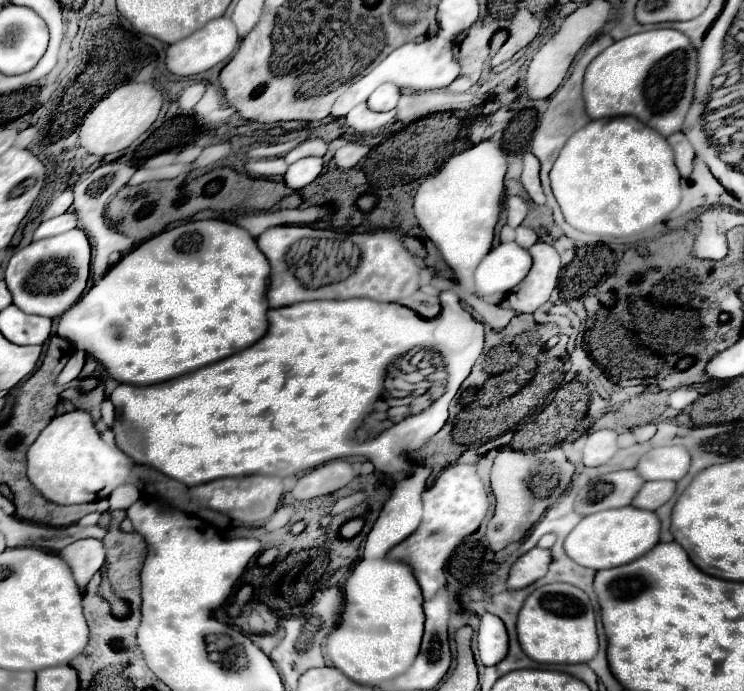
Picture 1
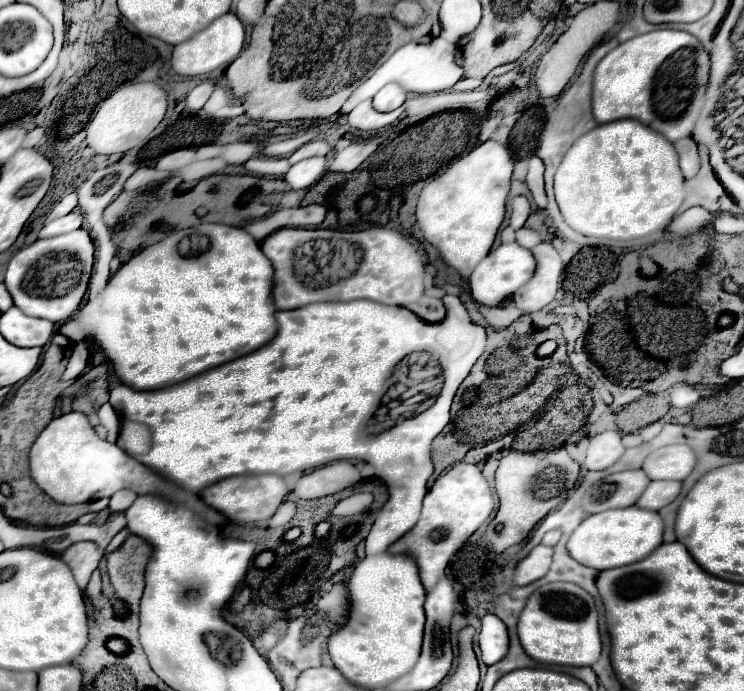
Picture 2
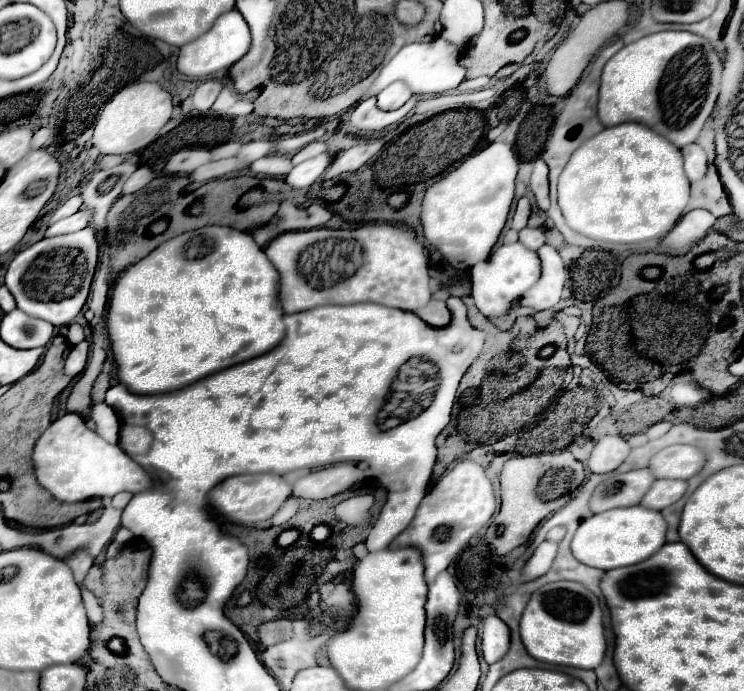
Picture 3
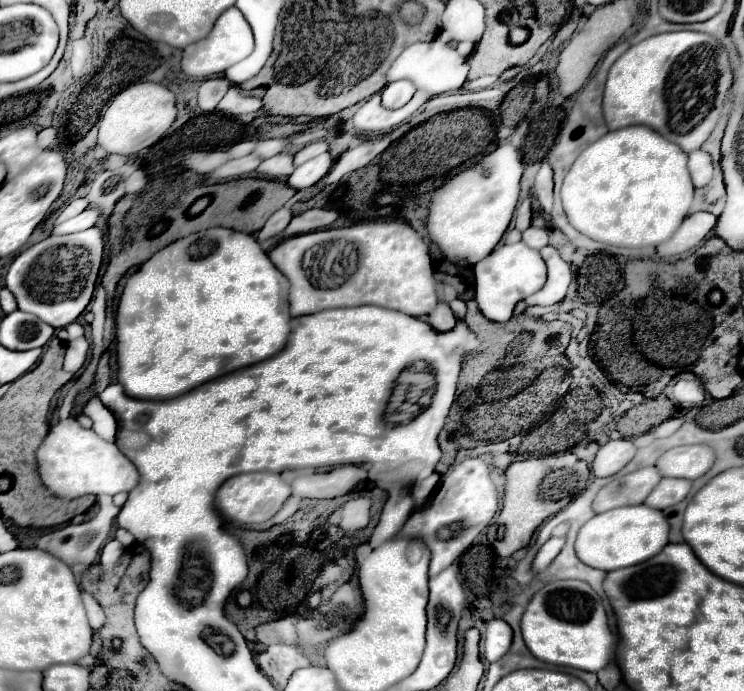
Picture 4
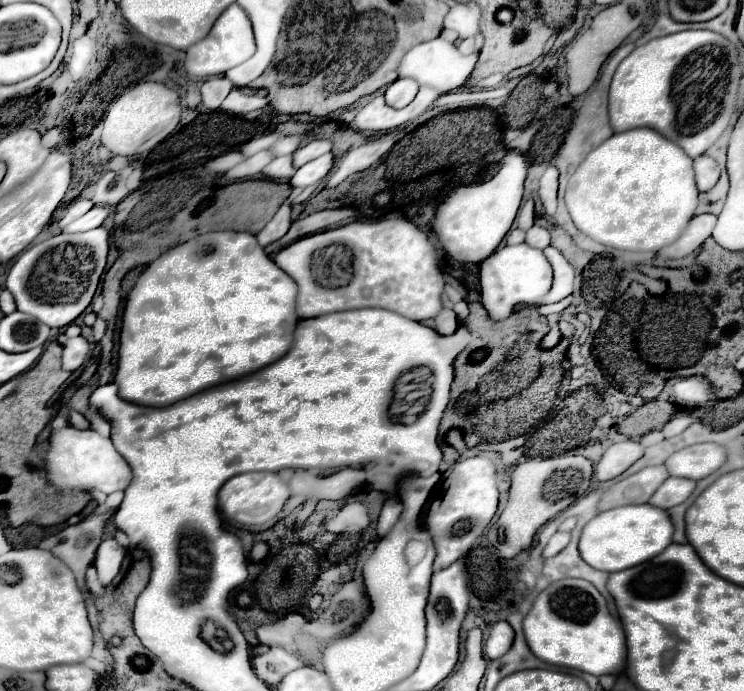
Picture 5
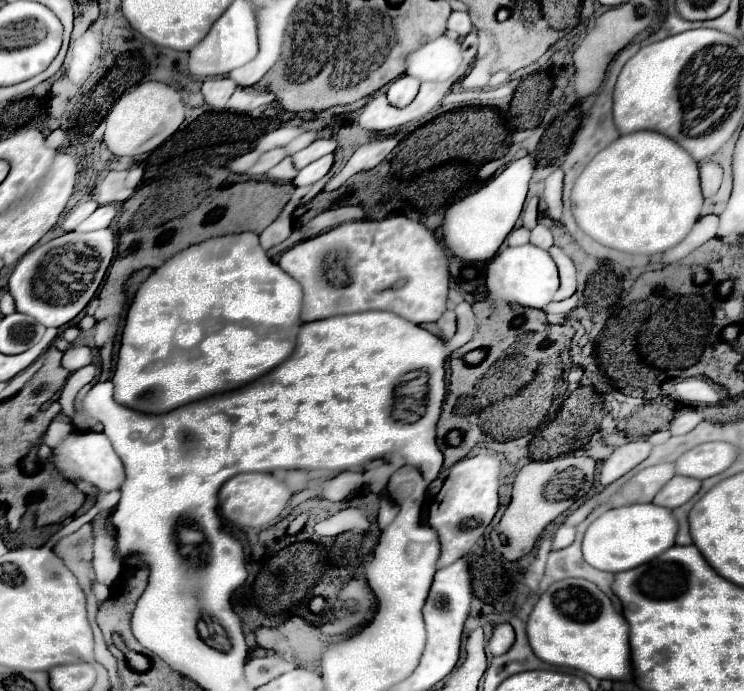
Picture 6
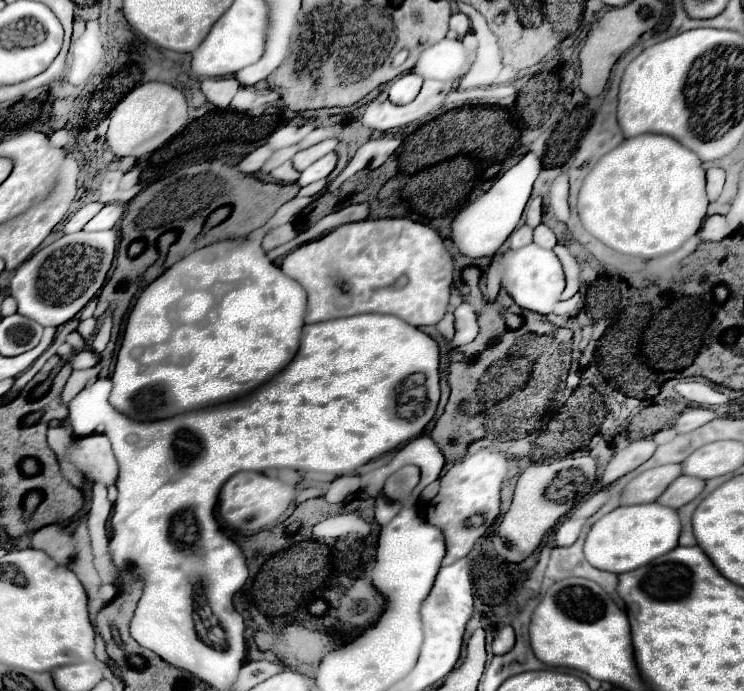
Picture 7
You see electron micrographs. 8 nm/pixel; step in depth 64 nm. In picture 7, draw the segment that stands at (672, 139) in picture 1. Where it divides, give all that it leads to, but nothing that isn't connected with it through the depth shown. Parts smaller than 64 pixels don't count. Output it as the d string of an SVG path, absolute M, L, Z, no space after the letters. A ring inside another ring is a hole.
M708 168L706 170L706 192L708 198L714 202L724 186L724 170L722 168Z

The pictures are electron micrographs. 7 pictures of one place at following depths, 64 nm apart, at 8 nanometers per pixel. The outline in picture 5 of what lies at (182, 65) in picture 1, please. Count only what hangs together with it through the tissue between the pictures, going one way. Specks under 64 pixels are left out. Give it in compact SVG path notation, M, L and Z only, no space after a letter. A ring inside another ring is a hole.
M232 4L228 10L222 12L222 16L214 22L210 34L196 42L194 46L190 46L186 50L188 58L184 60L184 68L188 72L188 76L196 78L196 76L216 76L216 74L224 74L226 70L242 64L244 60L248 60L252 54L256 52L256 44L254 44L254 34L252 34L252 24L246 16L246 12L238 6Z

